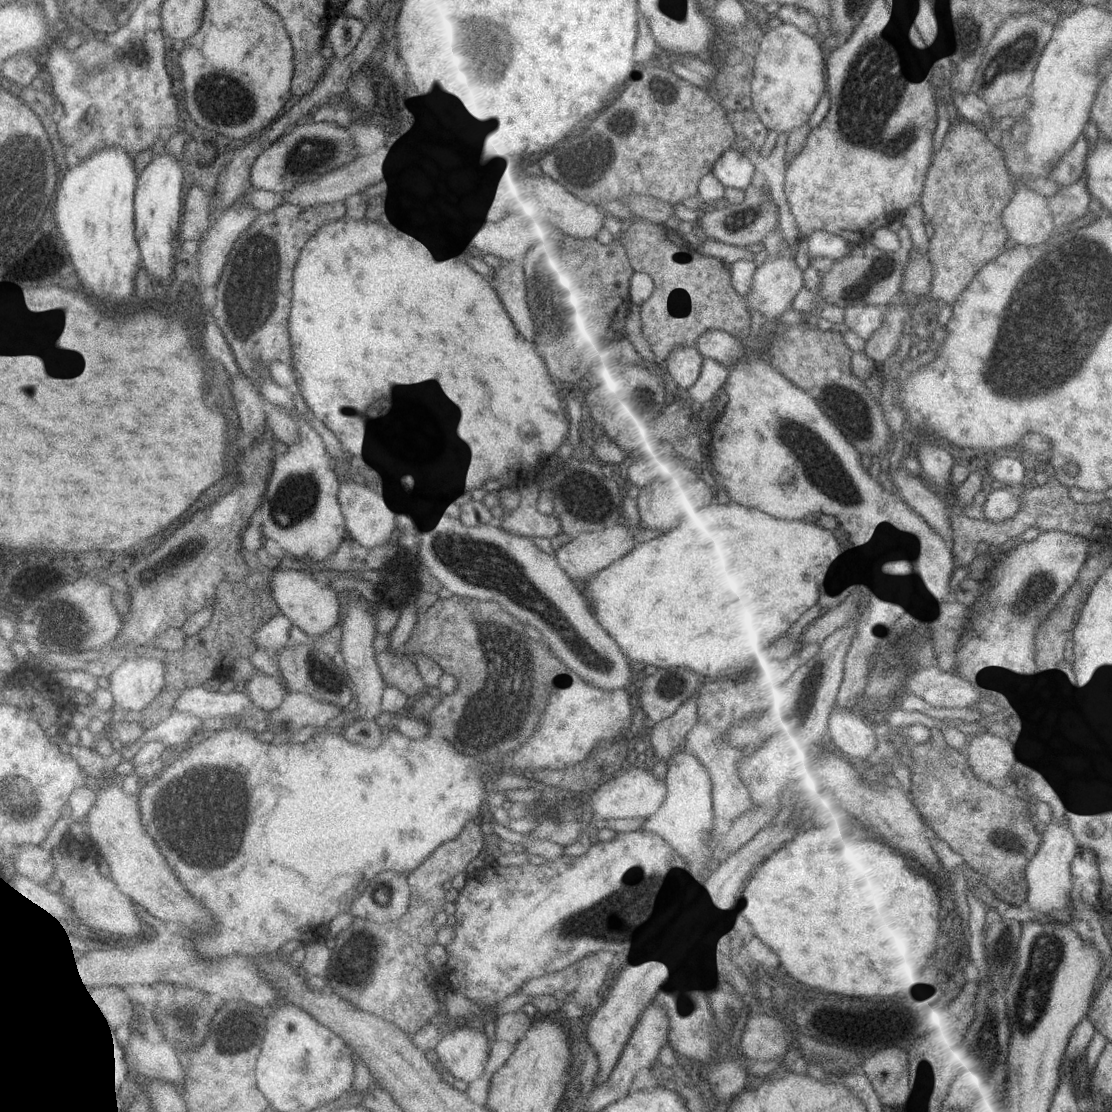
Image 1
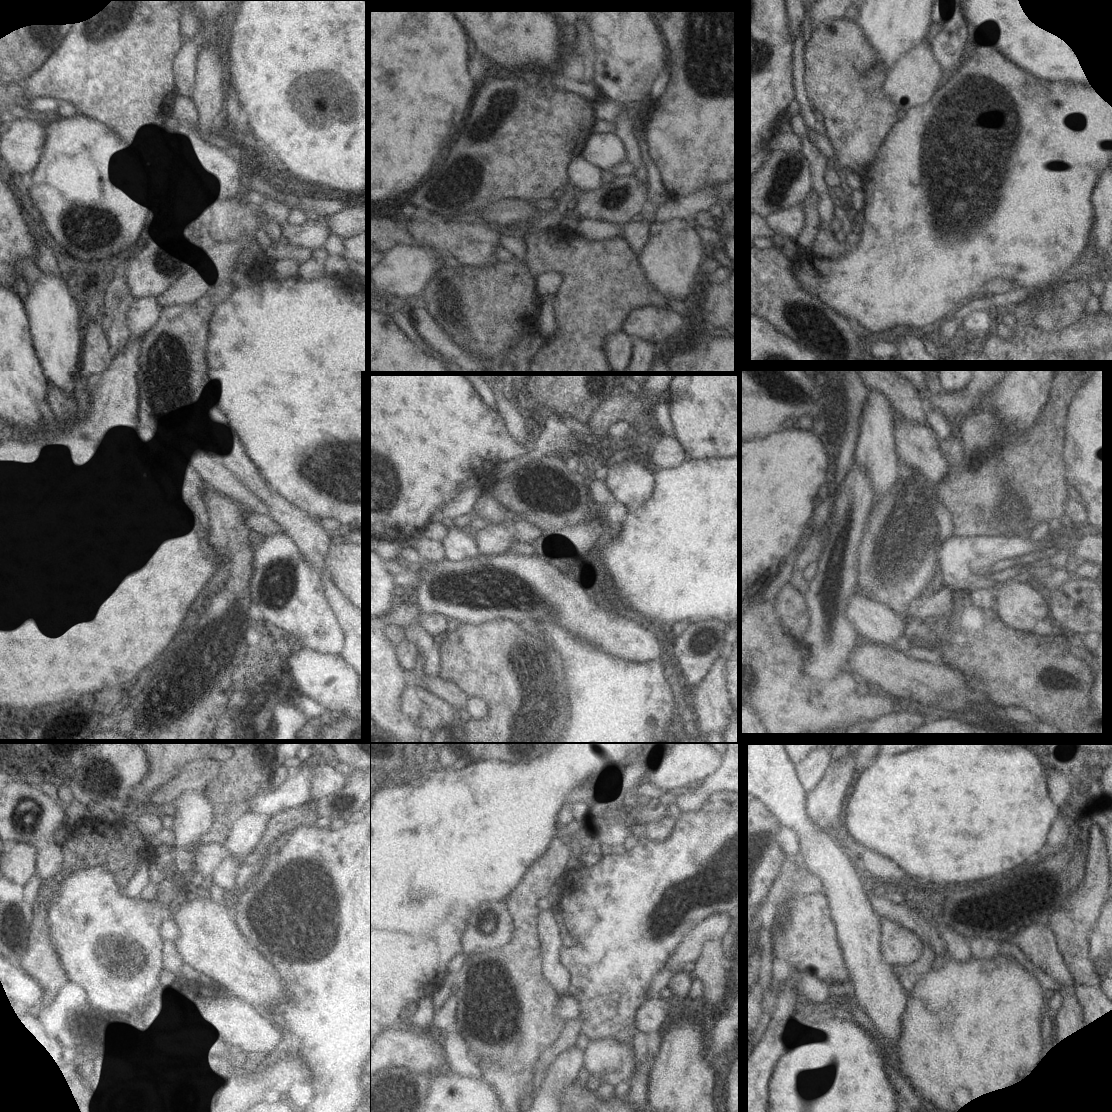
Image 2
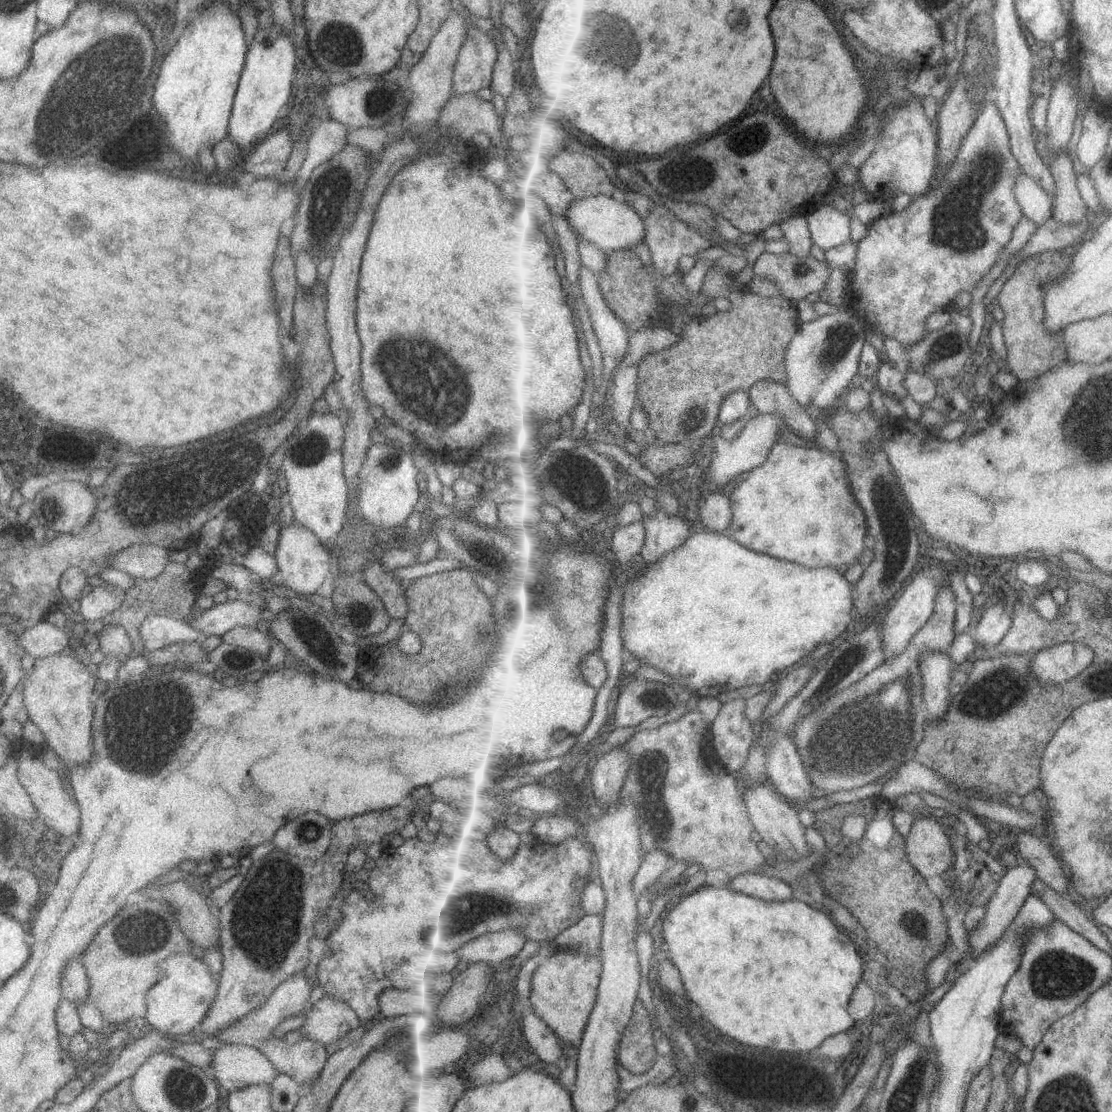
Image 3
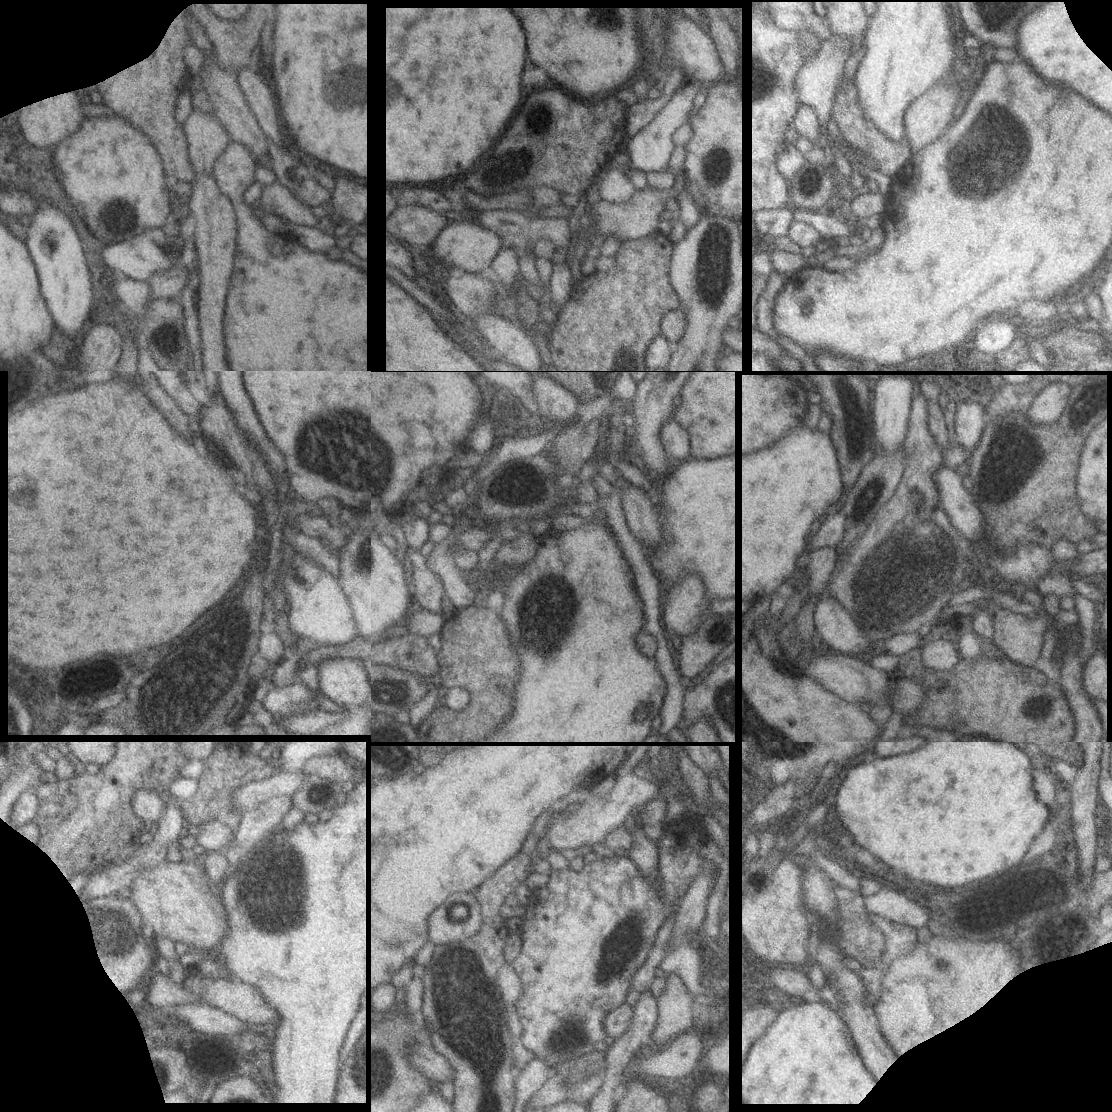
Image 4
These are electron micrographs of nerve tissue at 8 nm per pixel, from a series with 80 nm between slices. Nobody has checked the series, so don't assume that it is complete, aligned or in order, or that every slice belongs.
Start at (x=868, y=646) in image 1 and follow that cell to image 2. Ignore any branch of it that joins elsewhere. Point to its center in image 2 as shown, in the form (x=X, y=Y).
(x=875, y=452)

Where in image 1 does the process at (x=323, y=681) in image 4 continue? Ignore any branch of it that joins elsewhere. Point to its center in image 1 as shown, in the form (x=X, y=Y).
(x=313, y=606)

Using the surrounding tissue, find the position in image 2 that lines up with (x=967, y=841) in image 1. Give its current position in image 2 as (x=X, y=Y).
(x=1028, y=692)

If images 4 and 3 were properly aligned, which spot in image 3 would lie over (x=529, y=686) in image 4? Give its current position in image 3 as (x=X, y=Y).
(x=474, y=665)

